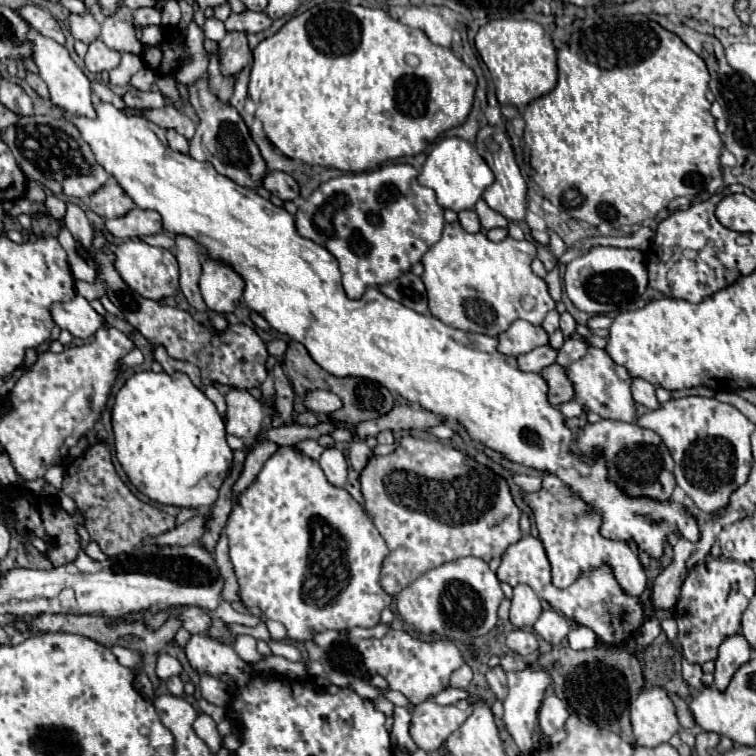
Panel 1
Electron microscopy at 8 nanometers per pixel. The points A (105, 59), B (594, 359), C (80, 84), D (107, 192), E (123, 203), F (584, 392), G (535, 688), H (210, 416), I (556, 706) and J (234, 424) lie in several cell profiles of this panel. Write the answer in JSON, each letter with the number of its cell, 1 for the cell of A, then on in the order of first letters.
{"A":1,"B":2,"C":3,"D":4,"E":4,"F":2,"G":5,"H":6,"I":7,"J":8}

